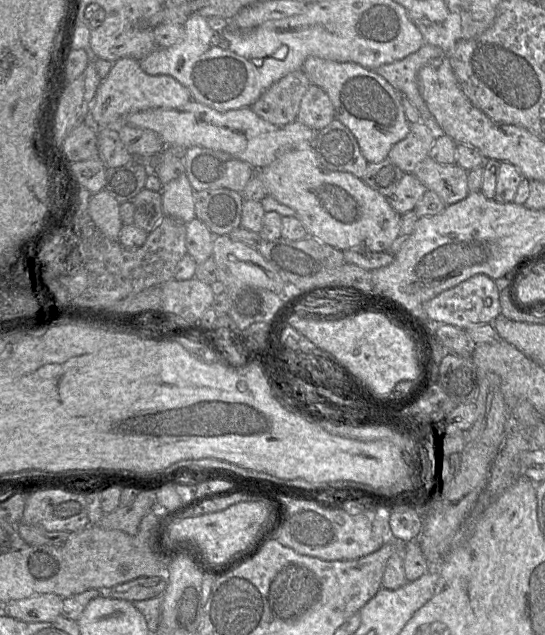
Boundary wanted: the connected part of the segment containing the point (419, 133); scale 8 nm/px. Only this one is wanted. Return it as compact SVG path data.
M422 121L413 123L407 136L392 146L387 159L404 173L411 173L421 161L429 157L429 151L435 140L426 124Z

